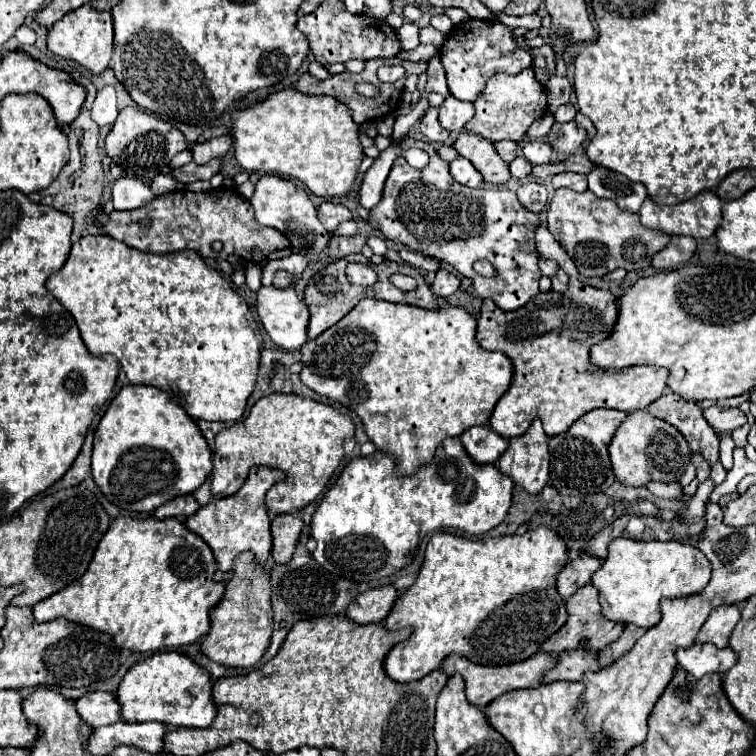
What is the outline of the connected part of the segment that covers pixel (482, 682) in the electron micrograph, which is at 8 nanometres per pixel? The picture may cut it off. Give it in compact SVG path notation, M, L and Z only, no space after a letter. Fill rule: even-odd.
M539 651L537 655L525 659L525 663L515 663L515 665L503 665L503 667L485 667L485 665L473 665L471 661L467 661L465 657L457 657L457 655L449 655L441 669L447 673L447 677L459 673L465 679L465 695L469 699L469 703L473 703L479 709L485 709L495 697L513 691L513 689L525 689L525 687L539 687L541 685L541 677L547 669L551 669L555 665L555 657L549 653Z

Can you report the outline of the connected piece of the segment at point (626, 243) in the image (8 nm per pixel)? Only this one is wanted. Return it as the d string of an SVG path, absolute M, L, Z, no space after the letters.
M557 189L555 197L549 203L547 221L549 221L547 227L553 233L553 237L567 251L567 255L573 259L575 267L579 269L579 273L585 275L585 277L603 277L603 275L607 275L607 273L611 273L615 269L625 269L625 271L645 269L645 267L651 265L651 257L669 243L669 235L667 233L643 227L637 213L621 211L617 207L617 203L611 203L607 199L599 199L591 191L577 193L573 189Z

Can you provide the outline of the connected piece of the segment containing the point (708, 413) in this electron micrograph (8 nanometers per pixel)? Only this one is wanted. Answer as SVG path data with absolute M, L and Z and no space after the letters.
M713 405L709 409L703 409L703 415L717 433L729 433L729 431L743 427L747 423L747 417L739 409L721 407L721 405Z

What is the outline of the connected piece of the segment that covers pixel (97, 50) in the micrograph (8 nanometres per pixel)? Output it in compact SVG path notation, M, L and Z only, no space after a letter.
M81 5L79 9L67 13L61 21L57 21L47 35L47 47L51 53L71 59L91 73L101 73L109 67L111 49L113 49L113 21L111 13L95 11L91 5Z

